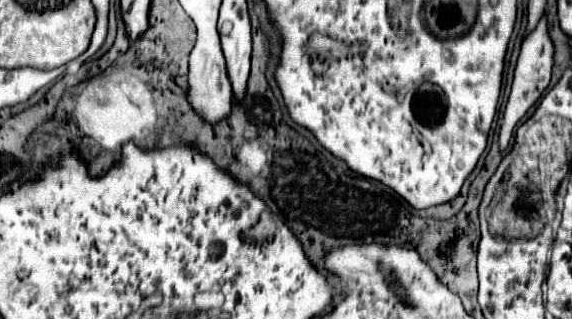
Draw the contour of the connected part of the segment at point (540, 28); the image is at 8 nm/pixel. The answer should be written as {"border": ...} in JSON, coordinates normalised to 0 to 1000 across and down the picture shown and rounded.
{"border":[[[949,50],[949,63],[932,94],[932,107],[925,107],[918,119],[918,132],[911,144],[911,169],[904,182],[904,207],[900,207],[900,232],[897,232],[897,270],[893,270],[893,295],[890,295],[890,313],[886,313],[886,339],[883,339],[883,364],[879,364],[879,389],[876,389],[876,420],[872,420],[876,470],[886,464],[904,382],[921,357],[921,345],[946,307],[946,295],[960,270],[963,213],[967,213],[967,138],[963,138],[963,119],[956,107],[956,63]]]}

